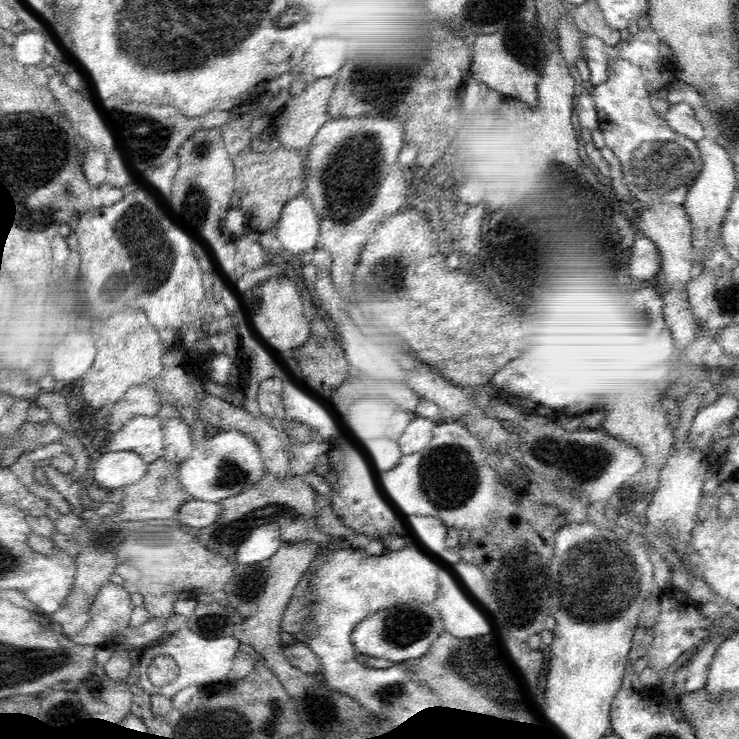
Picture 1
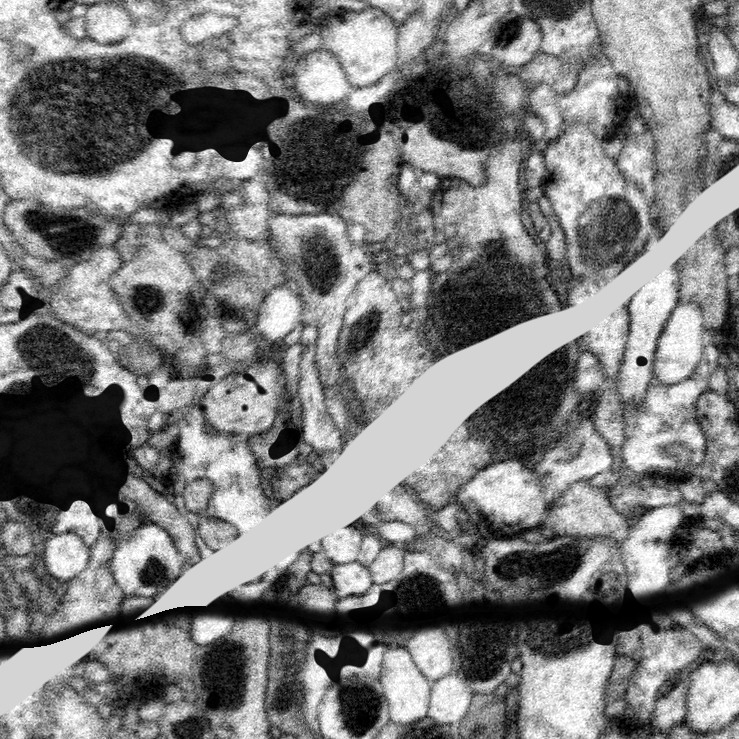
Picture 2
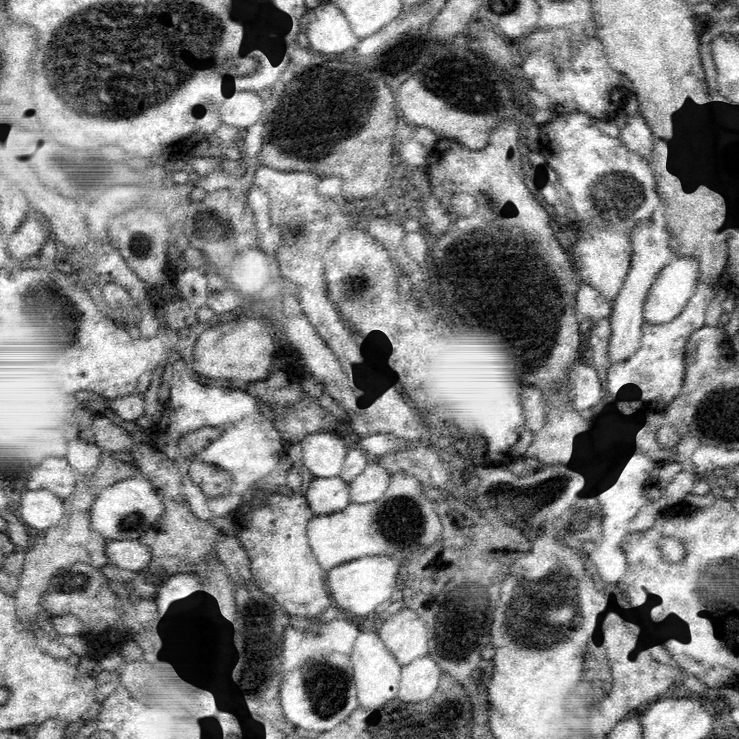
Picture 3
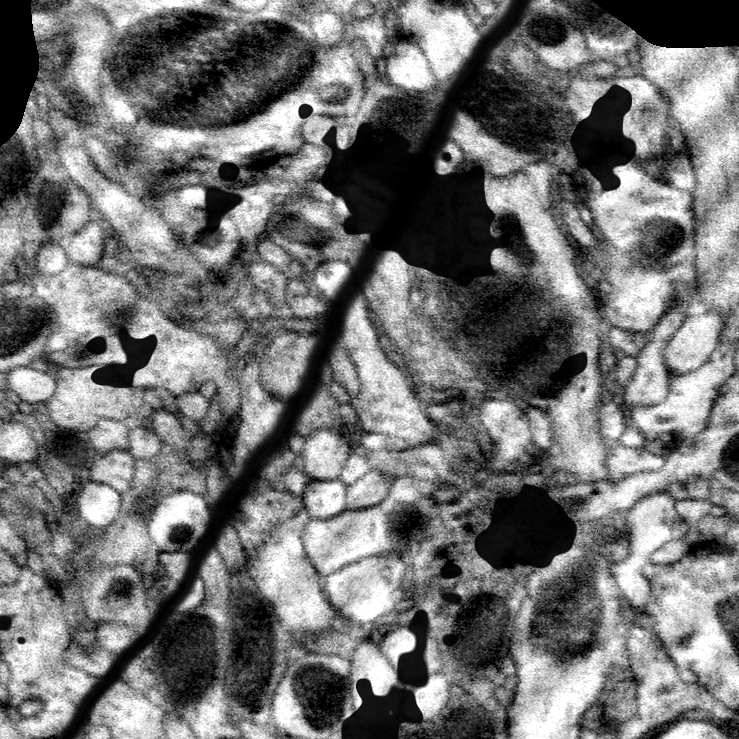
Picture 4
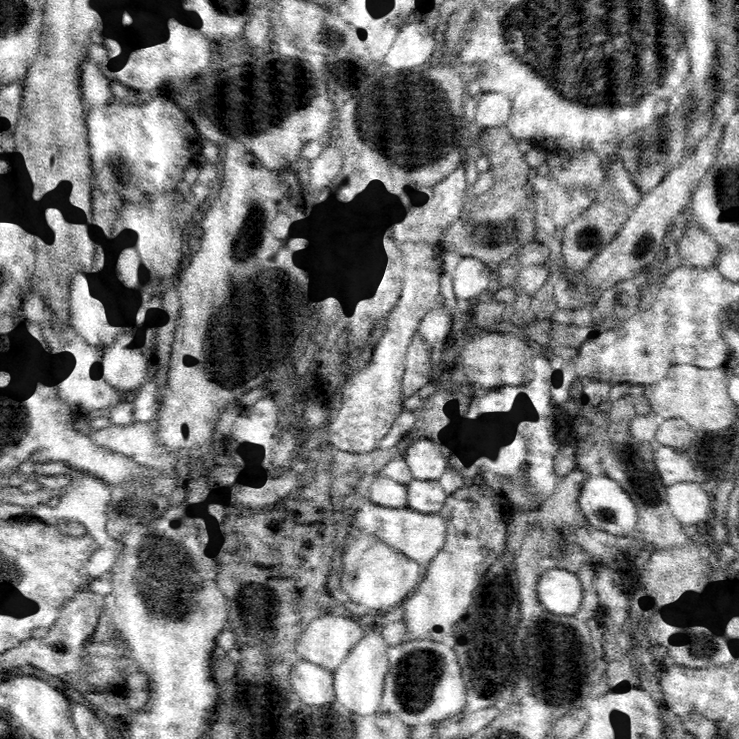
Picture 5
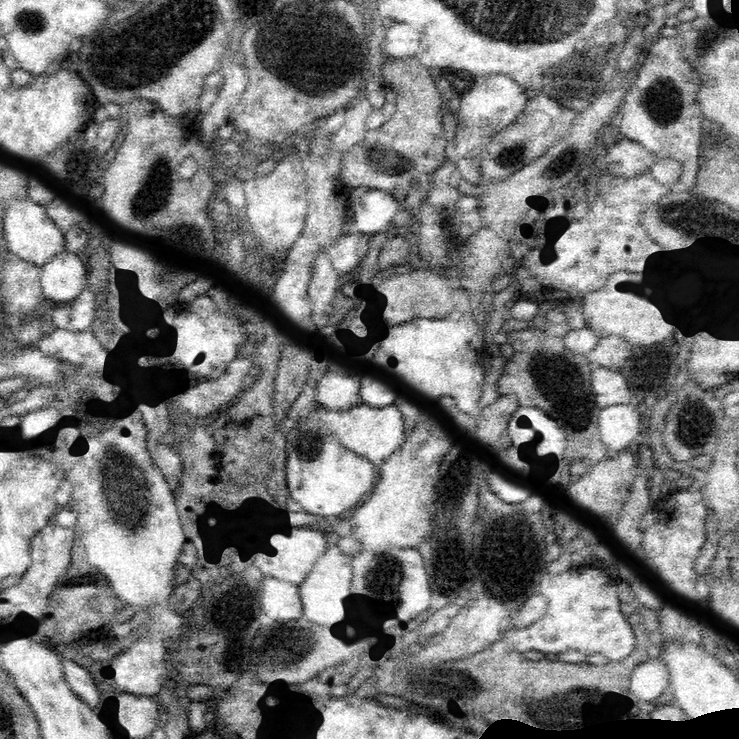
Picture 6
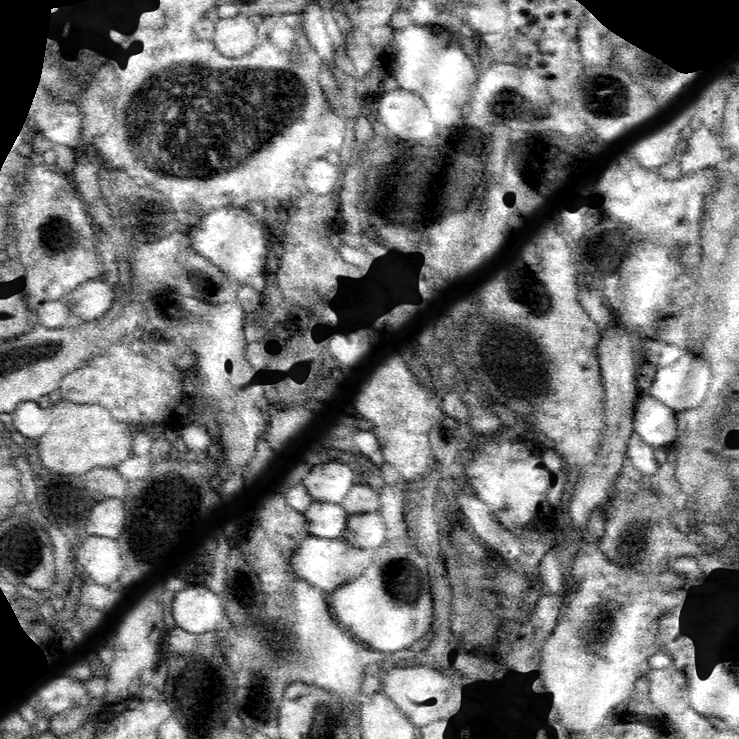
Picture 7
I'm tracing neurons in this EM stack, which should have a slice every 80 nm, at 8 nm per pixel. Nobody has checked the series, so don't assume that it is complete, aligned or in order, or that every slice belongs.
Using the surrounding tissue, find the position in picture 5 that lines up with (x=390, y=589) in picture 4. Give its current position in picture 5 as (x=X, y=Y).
(x=355, y=579)

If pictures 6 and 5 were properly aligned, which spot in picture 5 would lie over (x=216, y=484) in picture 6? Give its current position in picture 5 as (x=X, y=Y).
(x=265, y=570)

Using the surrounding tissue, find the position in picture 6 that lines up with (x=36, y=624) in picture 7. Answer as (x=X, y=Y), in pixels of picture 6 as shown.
(x=681, y=493)

